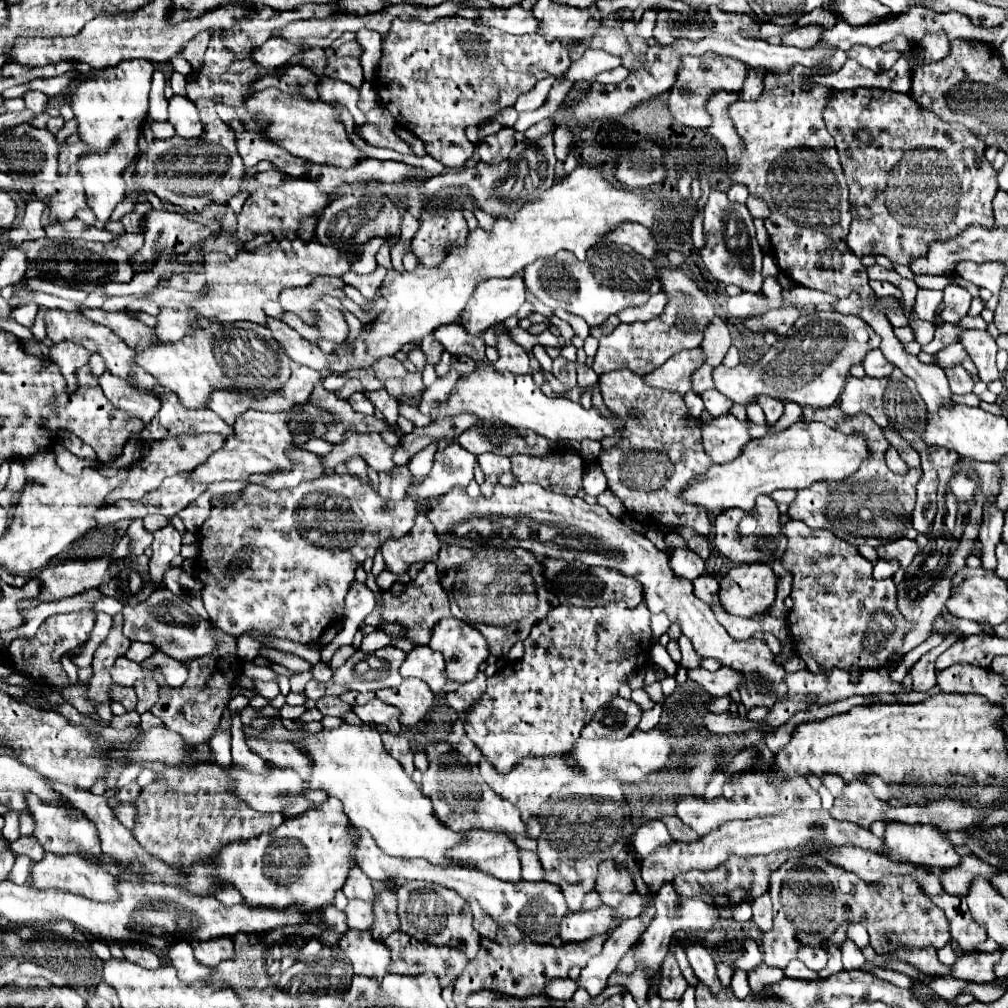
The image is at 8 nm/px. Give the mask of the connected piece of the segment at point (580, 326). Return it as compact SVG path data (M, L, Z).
M569 315L569 323L573 325L573 331L575 331L575 335L579 335L579 337L587 337L589 335L589 325L581 319L581 317L577 317L577 315Z

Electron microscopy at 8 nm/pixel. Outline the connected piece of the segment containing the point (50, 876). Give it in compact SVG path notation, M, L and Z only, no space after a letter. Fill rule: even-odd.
M47 853L43 857L43 861L33 863L31 883L39 889L47 889L47 887L65 889L69 893L77 893L77 895L83 895L83 897L93 899L93 901L105 901L107 903L107 901L117 901L119 899L119 891L117 891L119 879L113 877L111 873L107 873L105 867L99 865L97 861L85 859L81 855L53 855L53 853Z

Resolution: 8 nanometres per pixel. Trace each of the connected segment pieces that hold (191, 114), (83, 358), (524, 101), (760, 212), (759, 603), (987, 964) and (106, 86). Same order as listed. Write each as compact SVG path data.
M173 95L169 99L169 123L175 127L177 135L185 139L193 139L203 133L203 123L195 103L181 95Z
M61 341L49 347L49 357L55 361L61 369L61 373L67 379L67 385L75 389L75 369L85 365L89 361L89 351L81 345L73 345L73 341Z
M547 77L543 79L531 89L531 91L527 91L527 93L523 93L521 97L519 97L519 101L515 103L515 109L521 113L521 111L533 111L533 109L539 109L543 103L545 103L545 99L547 99L547 93L549 93L549 89L555 83L555 77Z
M749 197L749 199L747 199L747 209L751 211L753 217L761 217L761 219L765 219L767 213L769 213L767 205L763 205L763 201L759 201L757 197Z
M765 563L739 565L719 581L719 599L727 613L751 617L771 607L777 593L777 575Z
M1001 951L979 953L979 957L959 957L953 965L953 975L957 979L967 979L973 983L989 983L995 979L995 963Z
M131 59L115 67L93 71L71 97L75 121L79 123L77 133L89 145L87 155L79 161L79 171L85 177L87 203L101 223L109 219L115 205L125 197L121 171L137 157L137 139L147 119L153 69L153 63L147 59Z

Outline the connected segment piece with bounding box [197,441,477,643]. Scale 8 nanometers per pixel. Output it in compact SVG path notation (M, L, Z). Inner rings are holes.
M457 441L445 445L435 453L433 469L425 477L425 481L415 487L413 497L405 497L401 501L383 501L377 497L377 491L371 485L363 485L359 479L349 475L329 475L323 479L304 480L297 487L286 488L269 493L259 485L247 485L235 503L227 503L221 499L213 499L211 515L197 531L199 539L199 559L197 559L197 579L203 583L203 603L209 613L209 621L215 623L221 631L229 635L241 635L247 629L259 629L265 633L273 633L279 639L289 639L297 643L309 643L311 639L319 639L323 631L343 619L345 595L349 593L351 583L355 581L357 567L363 565L365 559L375 557L381 545L389 539L399 539L407 535L415 523L417 511L427 511L429 503L435 497L449 493L453 487L467 487L473 481L473 471L477 465L477 457L463 449ZM299 533L361 533L353 545L347 543L347 549L323 549L321 545L311 545L303 541Z

